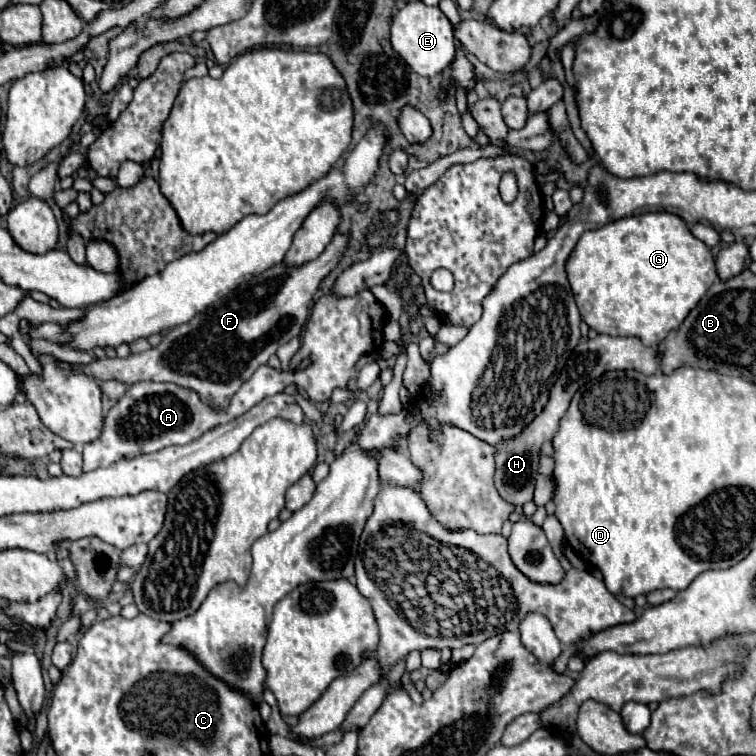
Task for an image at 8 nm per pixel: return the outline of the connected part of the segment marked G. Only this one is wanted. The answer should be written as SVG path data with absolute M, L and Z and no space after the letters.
M651 212L585 232L571 252L567 276L589 328L609 336L635 336L647 346L657 346L705 296L717 270L711 250L693 236L683 218Z

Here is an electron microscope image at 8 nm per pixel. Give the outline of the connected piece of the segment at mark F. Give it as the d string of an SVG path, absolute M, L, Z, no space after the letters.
M335 234L317 260L299 268L285 268L281 264L269 268L239 286L227 298L193 316L189 322L171 328L159 346L141 354L131 354L129 358L97 358L95 362L71 372L93 376L95 380L117 380L123 384L135 384L139 380L173 382L199 392L211 406L227 406L241 384L249 380L261 364L267 364L279 346L303 332L313 294L321 280L339 264L347 248L349 236Z

